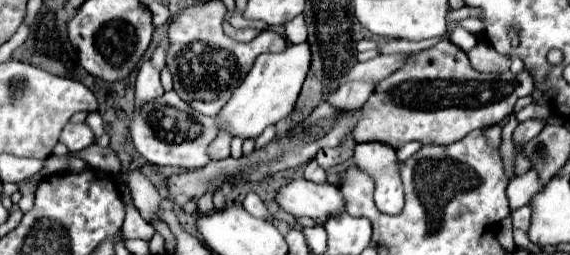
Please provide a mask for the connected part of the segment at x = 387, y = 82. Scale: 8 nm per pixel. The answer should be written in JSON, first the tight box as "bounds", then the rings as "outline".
{"bounds":[353,41,533,147],"outline":[[[439,41],[437,45],[411,53],[401,69],[385,77],[377,83],[373,95],[363,105],[357,127],[353,129],[353,139],[357,143],[369,143],[369,141],[381,141],[391,147],[401,147],[409,141],[419,141],[421,145],[451,145],[459,139],[463,139],[469,131],[485,129],[491,125],[501,123],[509,117],[513,111],[513,105],[519,97],[531,95],[533,91],[533,79],[529,71],[521,71],[519,75],[507,71],[507,73],[479,73],[471,67],[465,51],[455,47],[451,41]]]}

